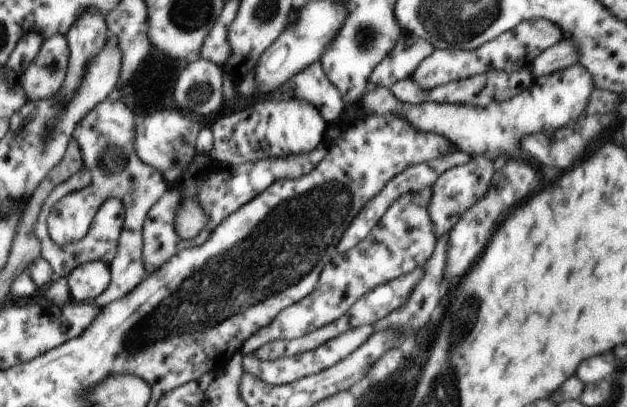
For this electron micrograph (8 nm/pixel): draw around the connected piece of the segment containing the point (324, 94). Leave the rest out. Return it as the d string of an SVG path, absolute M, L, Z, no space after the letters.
M320 60L300 70L280 87L264 94L261 99L281 102L294 95L296 99L307 101L316 107L328 125L334 123L345 107L342 95L326 77Z

